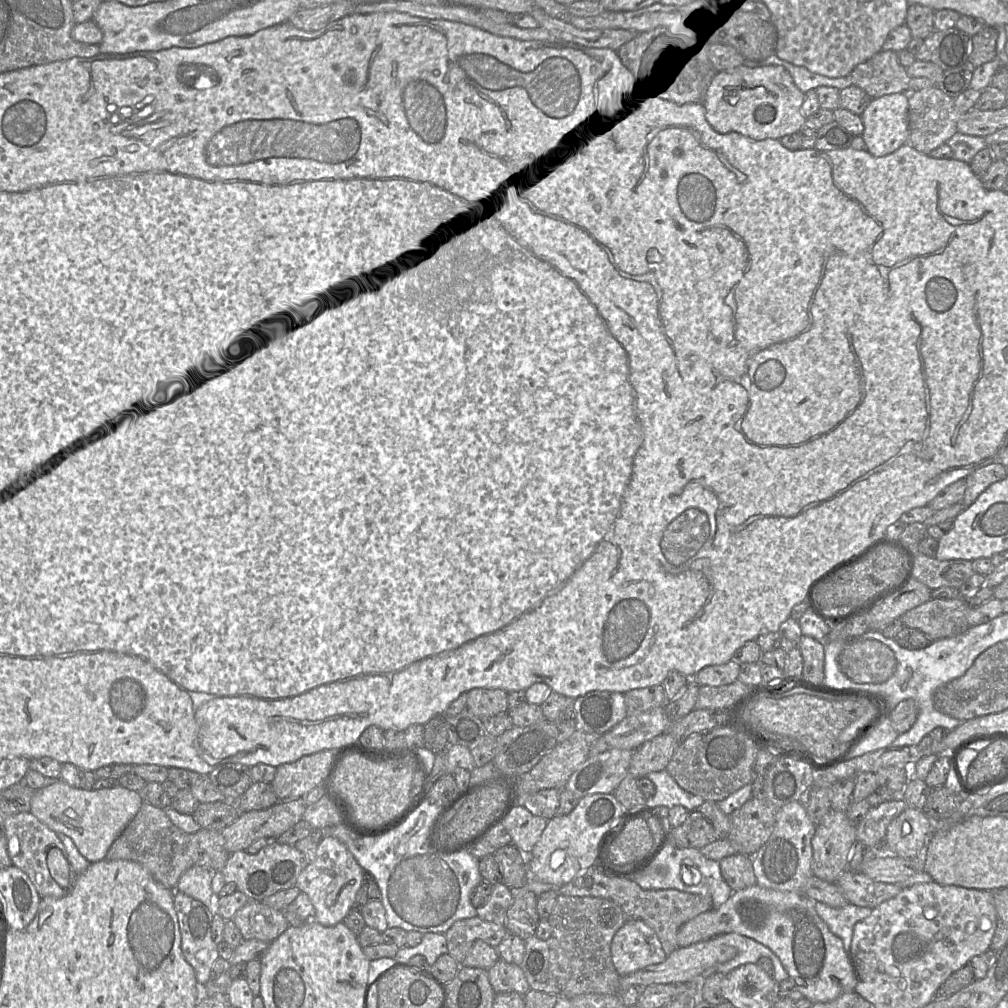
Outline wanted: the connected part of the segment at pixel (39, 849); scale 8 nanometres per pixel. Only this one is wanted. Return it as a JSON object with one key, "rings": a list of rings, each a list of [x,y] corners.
{"rings":[[[23,812],[4,818],[7,850],[12,864],[25,872],[40,897],[62,898],[70,889],[61,887],[51,876],[47,865],[47,855],[50,848],[59,848],[66,856],[66,848],[58,834],[37,819],[31,812]]]}

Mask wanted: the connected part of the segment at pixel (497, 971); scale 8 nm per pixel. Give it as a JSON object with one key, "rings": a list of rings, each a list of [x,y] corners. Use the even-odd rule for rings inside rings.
{"rings":[[[502,959],[488,969],[488,974],[496,993],[517,992],[524,996],[531,989],[521,967]]]}

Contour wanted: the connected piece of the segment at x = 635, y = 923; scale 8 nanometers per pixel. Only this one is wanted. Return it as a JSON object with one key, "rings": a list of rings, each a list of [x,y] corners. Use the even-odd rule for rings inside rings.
{"rings":[[[628,919],[615,933],[611,955],[620,976],[661,963],[667,957],[655,931],[637,919]]]}

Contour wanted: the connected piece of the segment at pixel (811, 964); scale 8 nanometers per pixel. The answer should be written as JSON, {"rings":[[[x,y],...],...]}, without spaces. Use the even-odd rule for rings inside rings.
{"rings":[[[758,884],[742,890],[733,891],[730,898],[720,907],[712,908],[710,911],[698,914],[691,920],[684,923],[677,932],[677,946],[678,948],[687,947],[697,942],[708,940],[725,933],[737,933],[749,937],[769,948],[781,961],[789,977],[794,981],[794,984],[796,985],[796,989],[802,994],[803,998],[808,999],[812,1004],[830,1002],[837,999],[839,996],[841,996],[844,993],[850,993],[855,991],[855,987],[858,982],[857,974],[853,966],[853,963],[851,961],[849,953],[846,952],[846,950],[844,949],[843,941],[829,930],[828,926],[818,916],[815,910],[815,901],[809,899],[804,893],[783,892],[783,891],[764,888],[759,886]]]}

